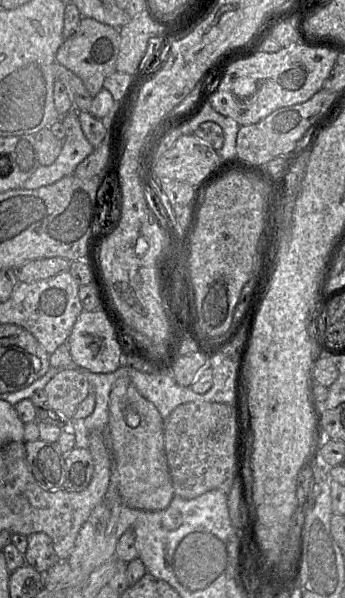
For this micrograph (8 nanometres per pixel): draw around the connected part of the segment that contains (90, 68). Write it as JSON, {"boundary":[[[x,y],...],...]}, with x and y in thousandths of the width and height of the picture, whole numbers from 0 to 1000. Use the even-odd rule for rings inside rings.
{"boundary":[[[238,28],[220,54],[188,65],[165,84],[159,100],[226,127],[264,161],[275,162],[299,147],[307,129],[336,119],[345,79],[345,48]]]}

